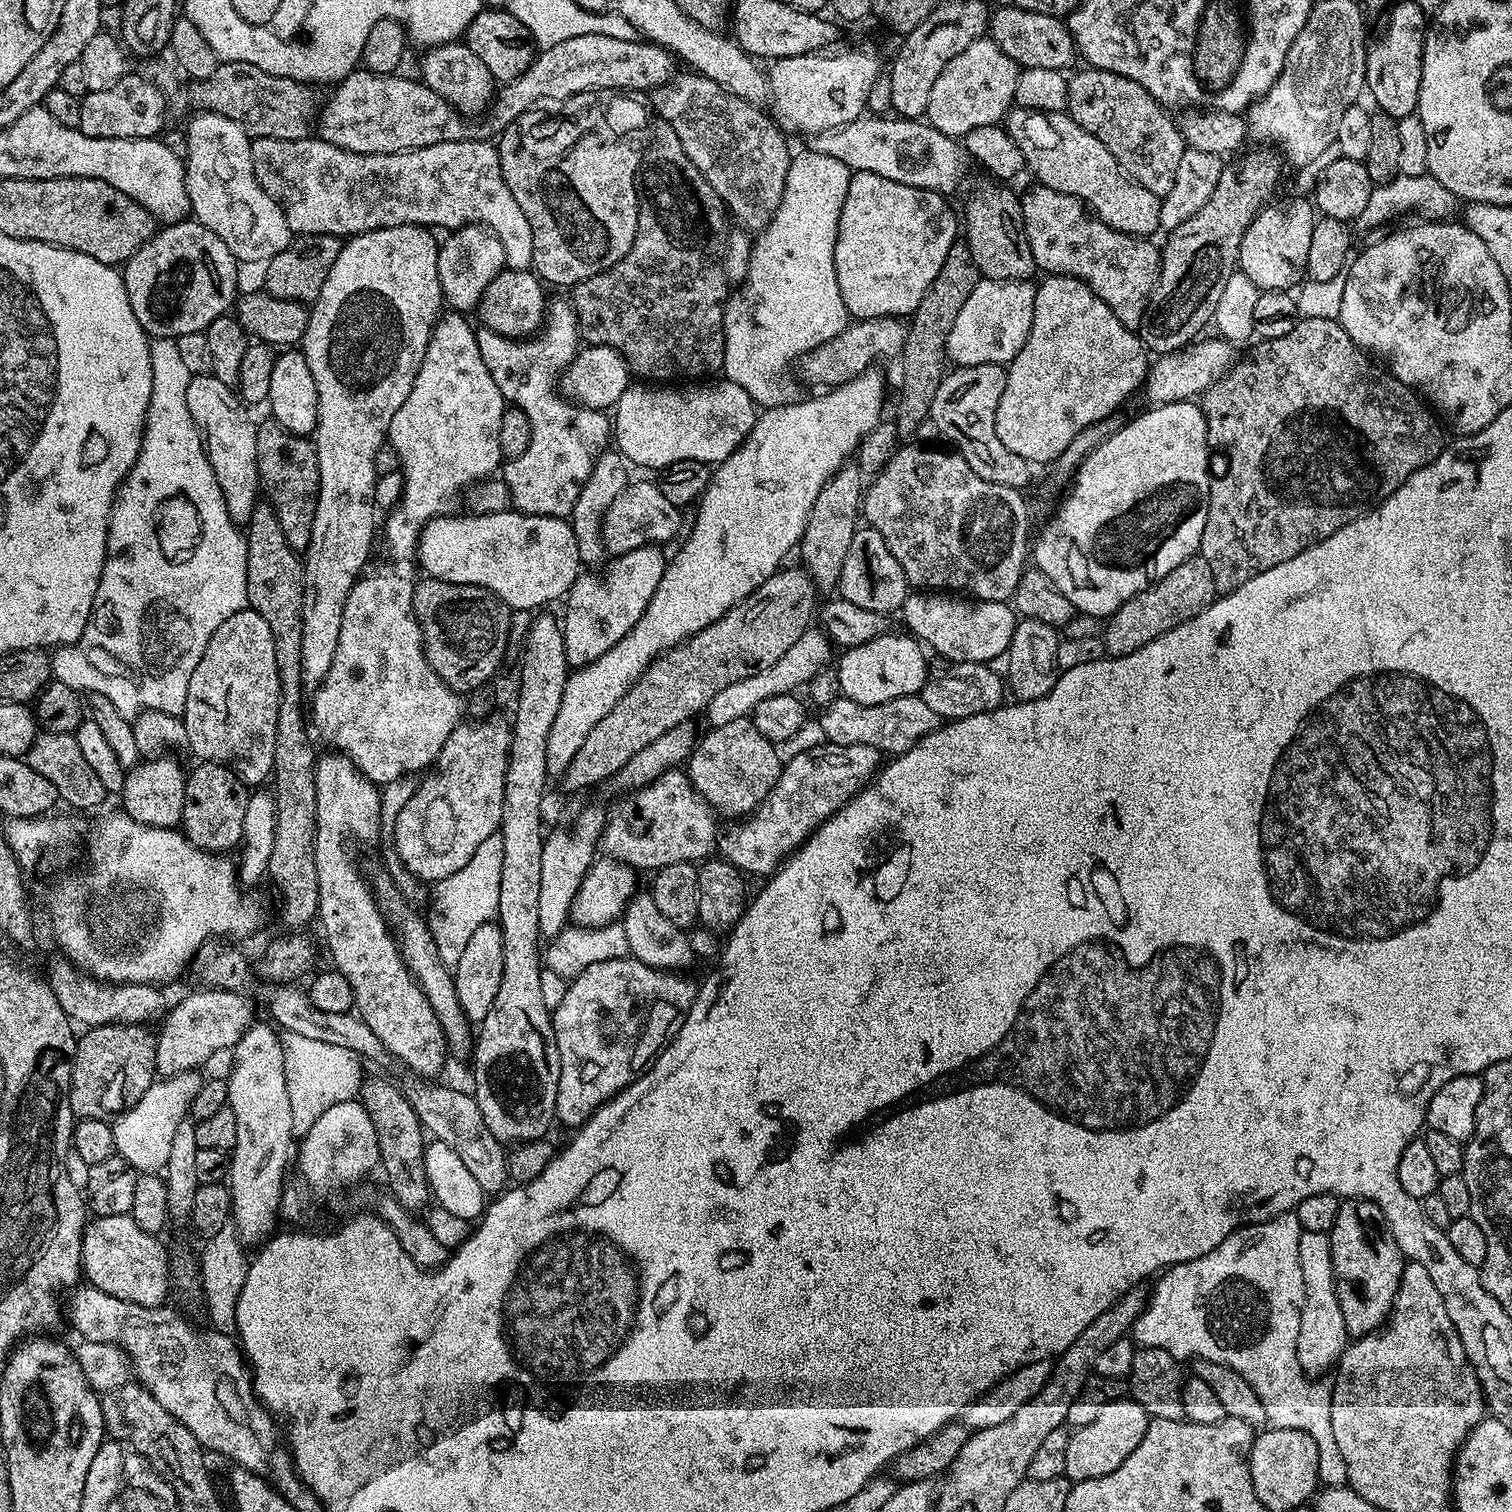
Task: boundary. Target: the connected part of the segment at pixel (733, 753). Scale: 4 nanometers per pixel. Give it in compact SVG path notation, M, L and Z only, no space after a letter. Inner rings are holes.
M737 718L734 722L726 722L726 726L709 727L707 731L705 736L703 733L697 739L696 747L688 755L686 761L688 782L721 817L743 818L759 808L761 802L768 796L768 791L775 786L776 779L780 777L782 762L776 753L776 745L762 738L762 734L758 734L758 726L754 726L751 718Z

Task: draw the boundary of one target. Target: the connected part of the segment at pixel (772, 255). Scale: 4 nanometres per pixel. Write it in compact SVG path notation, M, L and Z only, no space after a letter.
M807 154L808 156L793 155L788 173L786 174L786 190L782 194L782 202L774 214L774 218L765 226L764 231L755 237L756 245L752 248L752 257L748 260L748 273L744 276L744 285L740 292L733 291L728 297L728 303L724 305L724 367L722 369L723 379L734 382L746 390L752 399L763 402L768 396L768 384L774 383L780 371L784 368L787 360L799 361L801 356L822 346L822 342L830 342L844 328L848 327L850 317L846 306L842 302L842 290L838 290L838 274L834 270L834 246L838 234L838 218L842 214L842 202L846 202L846 190L850 186L852 169L846 166L846 162L838 162L838 158L830 158L830 154Z

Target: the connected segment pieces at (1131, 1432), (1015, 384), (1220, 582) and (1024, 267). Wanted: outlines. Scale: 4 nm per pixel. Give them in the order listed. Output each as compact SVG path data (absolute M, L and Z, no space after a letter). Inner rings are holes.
M1121 1398L1110 1402L1110 1406L1102 1406L1101 1412L1094 1417L1094 1422L1075 1429L1068 1437L1066 1446L1066 1470L1064 1476L1069 1481L1102 1478L1106 1474L1114 1474L1130 1454L1134 1454L1138 1442L1148 1429L1150 1417L1137 1400Z
M1073 276L1043 277L1044 281L1036 284L1034 298L1034 322L1030 334L1018 350L1011 364L1007 365L1006 390L998 402L996 429L1002 446L1018 458L1028 461L1033 466L1051 465L1086 430L1100 420L1109 419L1115 408L1127 402L1132 391L1145 383L1150 367L1150 356L1133 329L1122 326L1114 318L1114 310L1090 290L1078 278Z
M1300 318L1297 319L1294 330L1290 330L1290 334L1282 334L1282 338L1265 340L1257 345L1252 356L1246 357L1245 360L1243 357L1233 364L1232 369L1221 380L1214 382L1214 386L1207 388L1202 397L1208 443L1215 447L1217 444L1228 451L1228 473L1221 480L1219 477L1212 482L1206 526L1202 529L1202 542L1198 553L1202 558L1206 558L1206 563L1210 565L1210 574L1214 574L1214 586L1220 594L1238 590L1238 586L1250 582L1250 578L1282 562L1290 562L1290 558L1302 554L1302 550L1330 538L1330 534L1342 530L1342 526L1365 516L1370 509L1377 508L1386 498L1390 498L1390 494L1394 494L1394 490L1398 490L1398 486L1402 486L1402 482L1406 482L1410 474L1434 462L1434 458L1438 458L1438 454L1446 447L1437 413L1413 389L1381 367L1364 349L1359 348L1350 338L1350 334L1346 334L1339 319Z
M1000 182L984 184L968 200L962 212L962 236L974 254L981 277L985 280L1026 280L1037 271L1030 242L1026 238L1020 196Z

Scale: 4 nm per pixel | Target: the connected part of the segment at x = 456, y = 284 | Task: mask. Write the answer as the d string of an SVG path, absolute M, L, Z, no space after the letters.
M466 224L463 228L455 229L442 241L438 254L438 282L442 282L445 305L461 314L471 313L478 306L480 299L484 297L484 292L490 286L490 282L494 282L496 275L504 271L505 267L504 247L490 229L481 228L479 224Z

